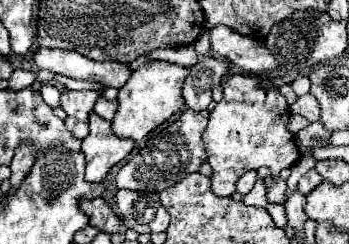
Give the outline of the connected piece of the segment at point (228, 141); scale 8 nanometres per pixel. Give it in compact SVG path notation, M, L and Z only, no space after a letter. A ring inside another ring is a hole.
M231 75L223 85L223 101L209 115L203 141L207 161L213 167L211 191L219 197L231 197L235 181L251 169L267 167L273 177L279 177L281 169L291 167L299 159L293 135L287 131L289 107L277 89L285 81L273 77L271 83L269 89L259 89L259 77Z

